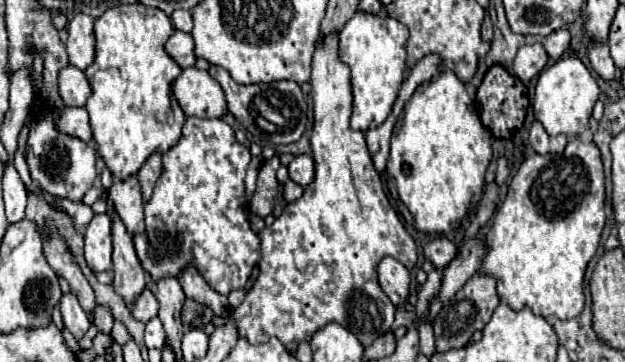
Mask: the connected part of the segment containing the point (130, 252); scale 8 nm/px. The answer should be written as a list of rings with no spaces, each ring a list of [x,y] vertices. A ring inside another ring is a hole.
[[[112,204],[108,214],[112,216],[112,236],[114,236],[114,254],[112,254],[114,290],[130,308],[134,304],[134,298],[138,298],[138,294],[142,294],[142,290],[146,288],[146,274],[136,258],[132,236],[126,232],[122,220],[112,210]]]

